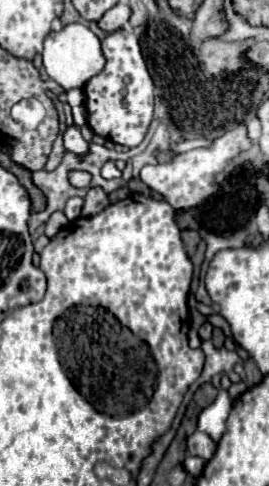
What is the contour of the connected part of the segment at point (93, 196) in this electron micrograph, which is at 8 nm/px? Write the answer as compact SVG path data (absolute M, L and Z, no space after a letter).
M91 187L91 189L87 191L87 195L85 195L85 205L83 205L81 215L83 215L83 217L97 215L97 213L101 213L107 205L109 205L109 197L107 197L107 195L97 195L97 187Z

